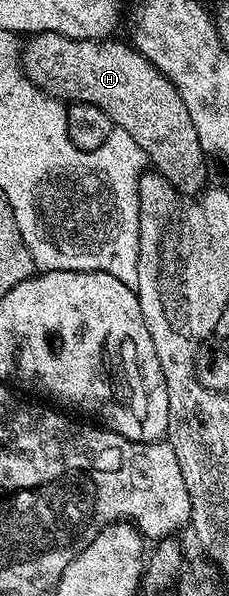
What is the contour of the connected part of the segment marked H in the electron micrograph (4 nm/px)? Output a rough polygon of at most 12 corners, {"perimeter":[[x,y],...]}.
{"perimeter":[[40,32],[23,73],[95,104],[183,196],[209,157],[177,86],[119,38]]}

